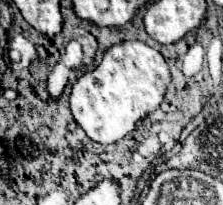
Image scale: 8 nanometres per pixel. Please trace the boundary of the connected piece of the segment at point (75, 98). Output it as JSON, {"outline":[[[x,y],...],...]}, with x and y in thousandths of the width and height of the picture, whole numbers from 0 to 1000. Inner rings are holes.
{"outline":[[[543,205],[471,254],[453,312],[417,351],[327,410],[318,546],[399,673],[444,702],[516,702],[731,498],[758,400],[758,322],[704,244],[641,205]]]}

